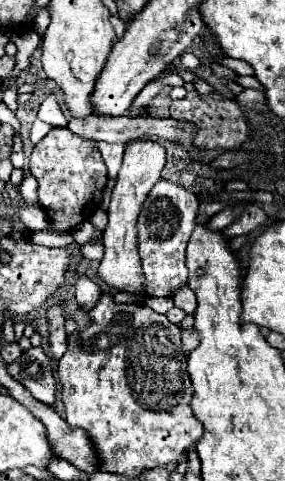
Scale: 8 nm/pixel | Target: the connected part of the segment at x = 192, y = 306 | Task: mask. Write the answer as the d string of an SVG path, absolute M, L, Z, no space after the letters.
M184 285L172 299L174 299L174 305L178 309L184 309L188 315L194 315L194 311L196 311L196 295L188 285Z

